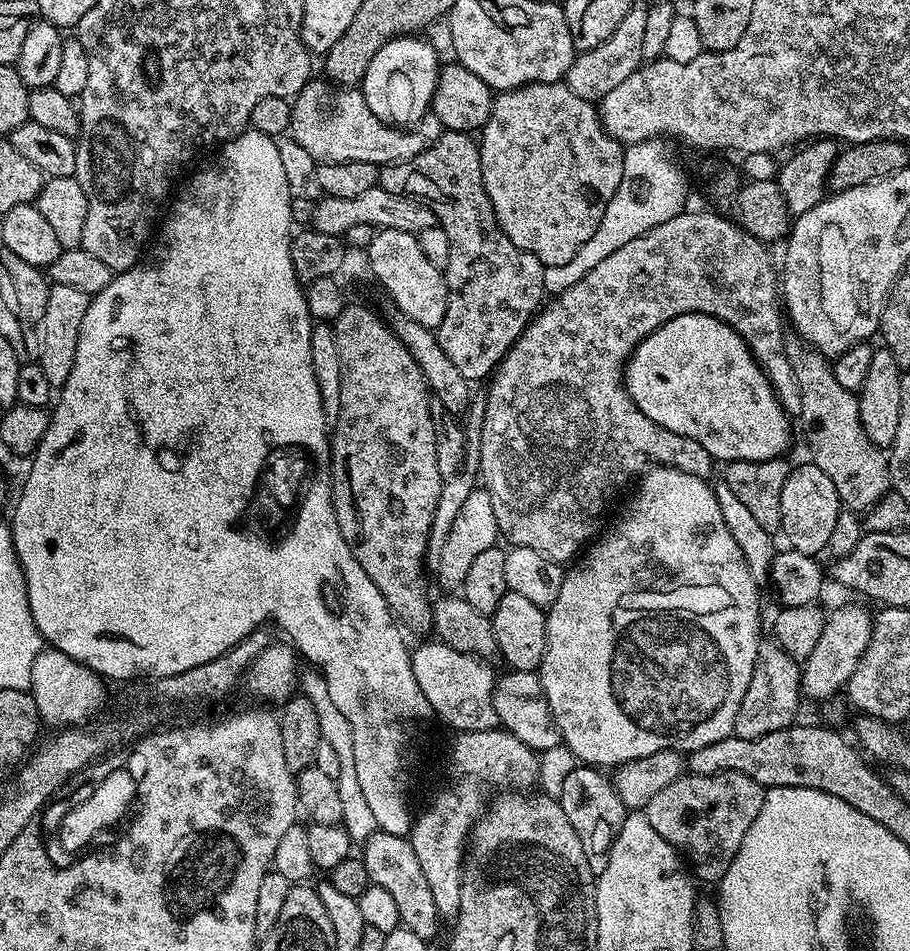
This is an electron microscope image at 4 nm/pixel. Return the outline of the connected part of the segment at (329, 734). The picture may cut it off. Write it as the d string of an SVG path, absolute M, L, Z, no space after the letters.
M306 668L301 671L298 678L298 688L301 695L314 705L314 712L318 715L319 732L323 743L329 747L339 762L339 774L336 777L338 794L341 795L341 807L343 818L342 826L354 842L363 842L378 830L374 814L367 805L366 797L363 796L362 786L359 785L358 774L355 773L353 738L350 734L350 724L338 711L338 706L330 699L328 683L321 673L314 668Z

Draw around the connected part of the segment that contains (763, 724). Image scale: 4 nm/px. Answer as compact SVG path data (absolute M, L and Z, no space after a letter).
M761 643L750 686L746 686L746 694L742 694L742 702L738 706L735 735L757 740L762 738L762 734L774 734L774 730L792 727L797 719L796 711L800 708L800 700L802 701L801 671L801 665L790 658L790 654L783 652L779 644Z

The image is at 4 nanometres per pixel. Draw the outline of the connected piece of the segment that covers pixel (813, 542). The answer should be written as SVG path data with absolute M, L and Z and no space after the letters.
M805 462L797 468L795 465L788 473L786 486L782 486L780 532L788 539L787 547L793 552L819 557L827 549L830 534L834 534L834 522L838 522L841 507L834 482L830 482L830 478L826 478L826 474L822 474L816 464Z

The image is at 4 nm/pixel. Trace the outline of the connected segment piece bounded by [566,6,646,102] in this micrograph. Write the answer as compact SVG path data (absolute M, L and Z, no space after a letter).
M634 6L628 11L626 18L618 22L614 34L610 34L610 38L606 38L602 46L594 46L590 50L579 53L573 59L566 77L568 88L574 90L578 98L586 98L593 102L603 100L606 94L610 94L610 90L614 90L614 86L626 82L626 78L630 78L630 74L634 74L636 69L641 67L644 60L642 38L645 31L646 11L643 7Z

